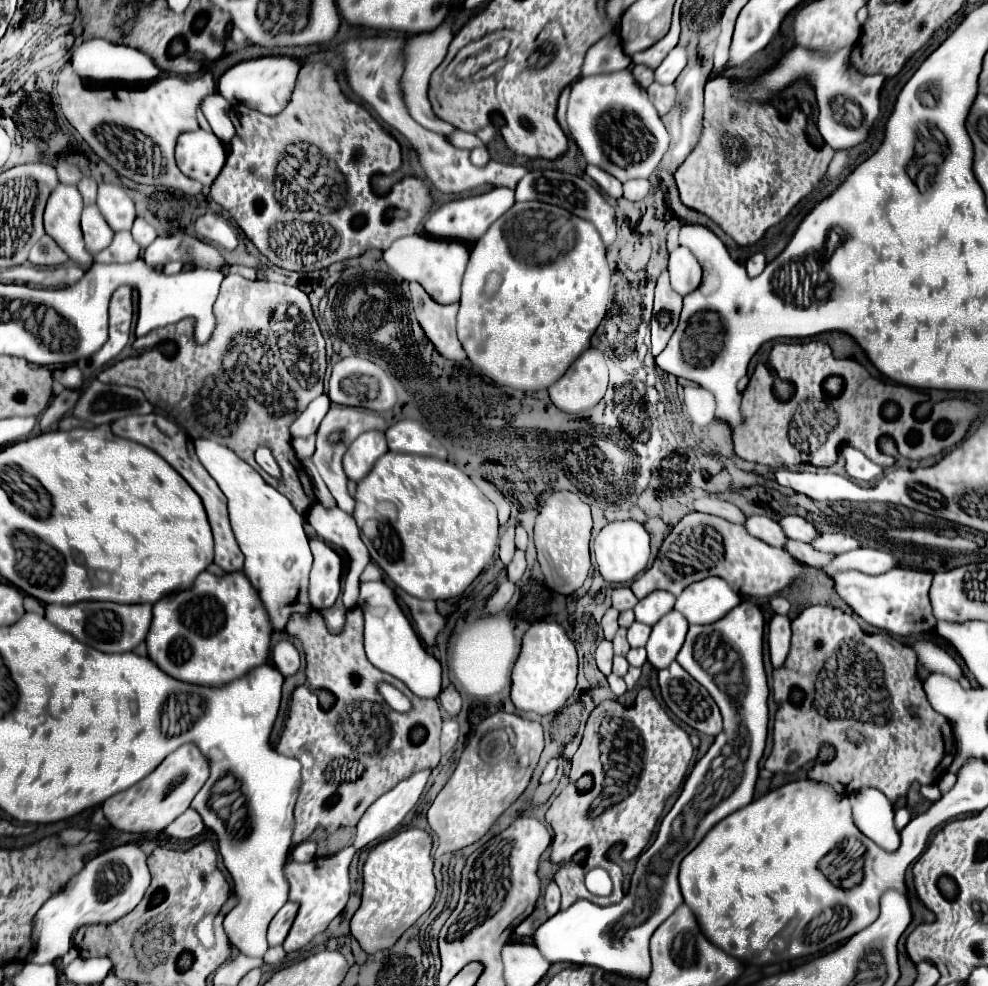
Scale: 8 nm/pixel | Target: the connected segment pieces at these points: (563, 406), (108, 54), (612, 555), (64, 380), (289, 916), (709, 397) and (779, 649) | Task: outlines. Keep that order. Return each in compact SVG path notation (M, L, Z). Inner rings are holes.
M589 348L555 384L549 386L549 396L559 410L577 414L593 408L605 396L607 378L609 372L603 352Z
M95 38L89 42L83 42L71 56L71 64L75 72L81 78L91 78L91 80L125 80L125 82L139 82L139 80L155 80L159 76L159 68L153 64L153 60L129 46L119 46L111 44L107 40Z
M635 520L609 522L597 534L593 550L595 550L595 560L599 564L601 576L611 584L625 584L625 582L631 582L639 572L643 572L647 568L647 562L649 562L649 534Z
M73 364L73 366L67 366L67 368L59 368L53 372L53 376L65 386L65 388L75 388L79 390L83 386L83 374L81 370Z
M287 902L277 914L275 918L271 920L269 924L269 932L267 932L267 940L269 940L269 946L279 946L283 944L283 940L287 938L289 934L289 928L297 916L297 904L295 902Z
M685 386L685 410L693 424L707 426L715 420L715 396L701 386Z
M773 616L769 622L769 652L773 668L781 666L789 652L789 640L791 640L791 620L787 616Z

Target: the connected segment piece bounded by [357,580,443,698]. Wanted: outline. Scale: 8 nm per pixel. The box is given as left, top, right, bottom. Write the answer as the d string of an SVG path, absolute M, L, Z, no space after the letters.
M361 582L359 586L361 594L359 594L359 600L357 600L357 606L363 608L363 614L365 614L365 652L367 652L367 658L383 672L399 678L401 682L405 682L409 686L409 690L413 694L417 694L419 698L437 698L439 692L441 692L441 664L435 656L427 654L427 650L421 646L411 622L407 620L407 616L403 614L401 606L397 604L397 598L395 598L395 592L393 588L387 584L387 582Z

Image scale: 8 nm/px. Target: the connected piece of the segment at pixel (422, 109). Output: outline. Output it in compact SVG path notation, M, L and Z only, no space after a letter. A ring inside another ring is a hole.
M462 7L453 8L450 10L445 20L433 30L429 32L423 32L423 34L417 34L413 38L407 40L407 50L403 52L403 64L405 64L405 72L401 76L401 96L403 96L403 102L409 110L409 114L425 128L433 130L433 132L439 132L443 136L449 136L455 128L443 120L439 120L433 112L431 112L431 104L427 100L427 86L429 86L429 78L433 74L433 70L443 62L445 54L447 54L447 48L453 40L454 34L452 32L452 24L456 16L459 15Z

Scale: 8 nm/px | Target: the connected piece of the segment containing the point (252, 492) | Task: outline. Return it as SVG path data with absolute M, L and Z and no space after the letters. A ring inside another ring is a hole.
M205 438L195 440L195 452L201 464L215 478L215 482L229 500L227 506L229 506L231 528L241 552L245 554L245 568L243 568L245 576L257 588L273 620L275 630L285 630L285 624L293 612L307 614L313 610L307 598L307 580L313 556L309 550L309 538L305 536L305 516L303 516L303 530L297 522L297 526L291 526L289 532L285 528L285 514L281 512L283 510L281 494L273 486L269 486L255 468L243 462L233 450L213 440Z

